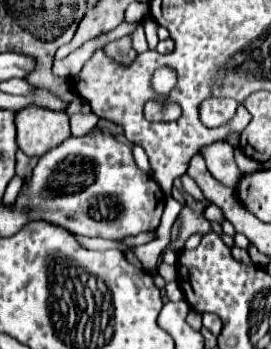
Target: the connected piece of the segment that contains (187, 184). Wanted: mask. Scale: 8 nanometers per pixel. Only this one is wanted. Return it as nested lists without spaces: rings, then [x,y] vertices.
[[[183,175],[183,177],[181,177],[181,181],[183,181],[183,189],[185,189],[187,193],[191,193],[191,195],[195,197],[195,201],[201,201],[205,207],[209,205],[209,201],[207,201],[207,199],[205,199],[205,195],[203,195],[203,191],[199,189],[199,185],[197,185],[189,175]]]

